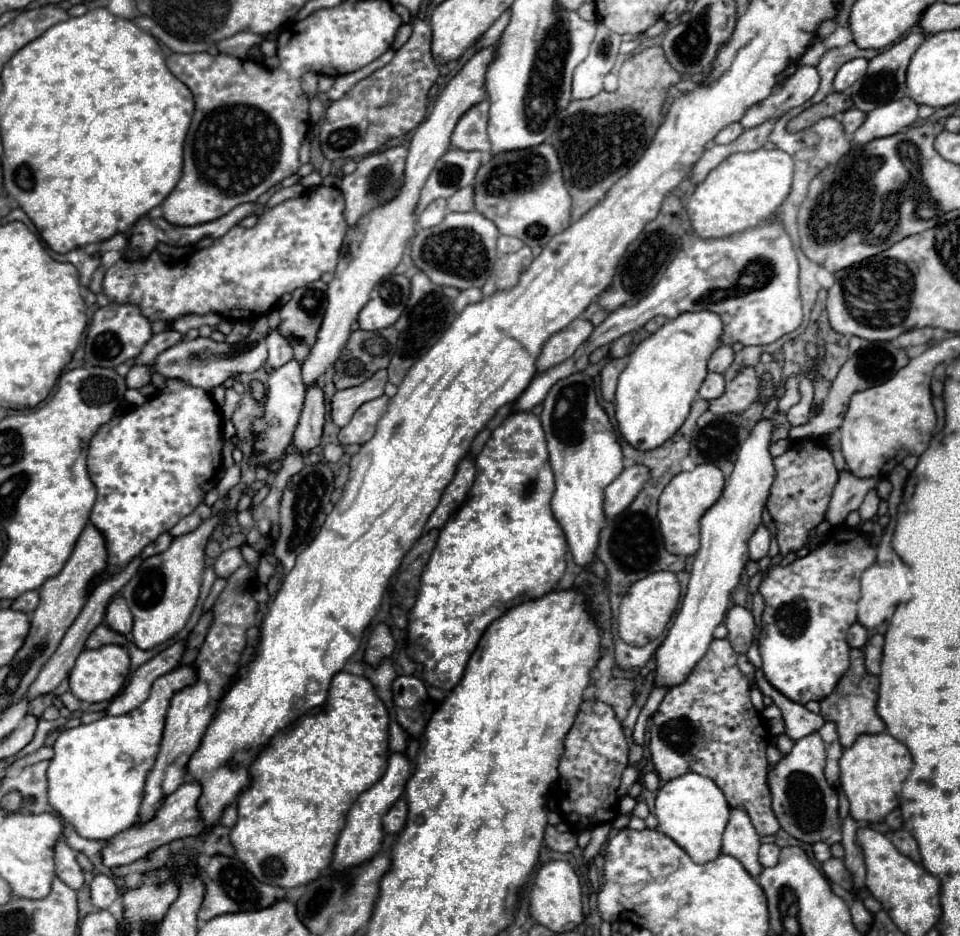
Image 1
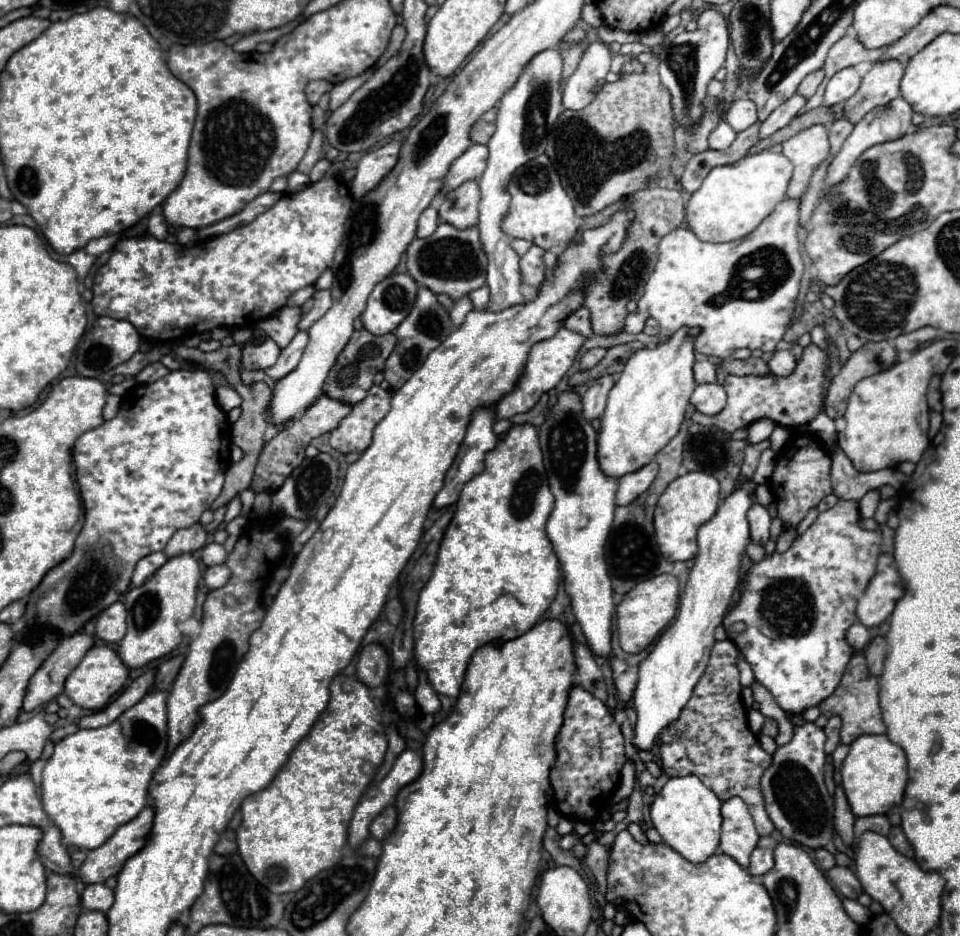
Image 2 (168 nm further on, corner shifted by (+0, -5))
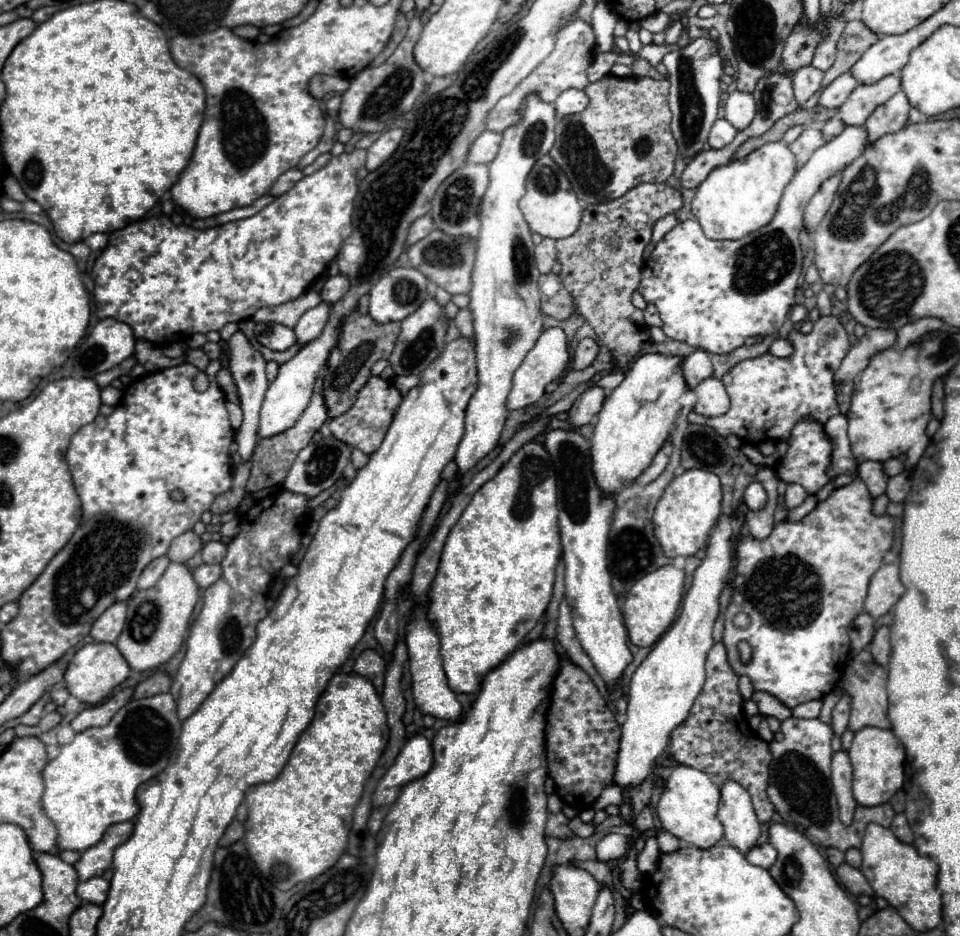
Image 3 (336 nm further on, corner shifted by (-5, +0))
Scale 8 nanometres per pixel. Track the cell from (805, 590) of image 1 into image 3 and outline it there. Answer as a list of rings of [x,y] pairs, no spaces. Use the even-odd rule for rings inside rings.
[[[856,478],[848,486],[834,490],[828,500],[820,502],[800,522],[780,522],[766,540],[742,538],[736,548],[736,572],[732,580],[734,594],[726,610],[726,630],[722,638],[734,672],[738,676],[748,676],[754,690],[772,694],[788,708],[830,694],[842,676],[850,652],[848,626],[864,610],[870,578],[880,568],[884,554],[892,546],[892,528],[894,522],[888,514],[872,514],[872,496],[866,484]],[[738,612],[750,616],[752,624],[748,628],[736,628],[732,624],[732,618]],[[742,640],[752,646],[750,662],[740,660],[736,646]]]

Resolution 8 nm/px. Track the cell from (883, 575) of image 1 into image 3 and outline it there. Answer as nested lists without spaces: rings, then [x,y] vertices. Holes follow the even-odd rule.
[[[898,562],[882,564],[870,580],[868,596],[864,602],[864,610],[872,618],[880,618],[898,602],[898,598],[906,592],[898,576]]]

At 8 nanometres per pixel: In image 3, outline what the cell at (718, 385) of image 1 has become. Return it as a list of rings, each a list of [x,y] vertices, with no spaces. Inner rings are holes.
[[[714,376],[702,380],[694,388],[694,394],[698,396],[694,410],[702,416],[720,416],[730,408],[730,400],[724,390],[724,384]]]

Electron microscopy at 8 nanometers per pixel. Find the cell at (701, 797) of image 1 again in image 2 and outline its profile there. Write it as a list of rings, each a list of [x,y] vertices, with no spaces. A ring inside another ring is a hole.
[[[695,775],[671,777],[651,805],[651,821],[663,841],[691,863],[703,863],[719,847],[721,801]]]

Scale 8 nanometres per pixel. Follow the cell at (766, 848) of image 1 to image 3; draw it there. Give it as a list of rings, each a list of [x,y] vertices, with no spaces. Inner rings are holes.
[[[760,844],[760,846],[754,846],[748,854],[746,854],[746,860],[754,866],[760,866],[760,868],[770,868],[774,862],[776,862],[776,850],[772,844]]]

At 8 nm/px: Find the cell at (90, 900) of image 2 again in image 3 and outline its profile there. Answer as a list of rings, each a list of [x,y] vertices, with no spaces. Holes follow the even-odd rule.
[[[90,878],[86,882],[80,882],[76,892],[82,900],[102,906],[104,900],[108,898],[108,890],[110,890],[110,882],[106,882],[104,878]]]

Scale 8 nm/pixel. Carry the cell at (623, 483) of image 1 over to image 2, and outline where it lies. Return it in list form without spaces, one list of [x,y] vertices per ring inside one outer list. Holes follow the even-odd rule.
[[[657,461],[647,463],[645,467],[641,467],[635,473],[627,473],[619,479],[619,489],[617,489],[617,505],[629,505],[633,499],[637,499],[641,493],[645,493],[649,489],[649,485],[653,483],[655,475],[659,471]]]

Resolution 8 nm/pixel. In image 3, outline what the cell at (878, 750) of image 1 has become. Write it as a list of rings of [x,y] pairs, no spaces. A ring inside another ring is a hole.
[[[862,728],[854,734],[854,742],[850,748],[850,762],[854,768],[852,792],[860,806],[878,806],[886,804],[904,784],[904,746],[890,730],[882,728]]]

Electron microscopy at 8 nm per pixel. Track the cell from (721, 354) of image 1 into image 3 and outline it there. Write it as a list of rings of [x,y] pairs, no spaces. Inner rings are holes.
[[[696,350],[690,356],[686,356],[682,362],[682,368],[684,368],[684,378],[686,378],[688,388],[694,388],[696,384],[700,384],[702,380],[714,374],[710,354],[704,350]]]

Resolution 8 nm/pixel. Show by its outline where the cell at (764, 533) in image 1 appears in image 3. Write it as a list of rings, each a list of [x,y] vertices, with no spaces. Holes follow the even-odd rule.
[[[752,482],[744,492],[744,502],[746,502],[748,510],[752,510],[752,512],[762,510],[766,506],[766,500],[768,500],[768,496],[760,482]]]

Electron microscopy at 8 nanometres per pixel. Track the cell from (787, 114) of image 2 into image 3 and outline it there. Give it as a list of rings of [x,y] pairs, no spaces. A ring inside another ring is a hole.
[[[804,66],[794,74],[794,98],[796,102],[802,106],[814,92],[818,92],[820,82],[822,82],[822,72],[812,68],[812,66]]]

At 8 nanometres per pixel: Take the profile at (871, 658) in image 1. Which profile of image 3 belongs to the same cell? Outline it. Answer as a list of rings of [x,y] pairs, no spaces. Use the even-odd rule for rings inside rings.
[[[886,626],[878,628],[872,642],[870,642],[870,652],[874,656],[874,660],[880,664],[880,666],[886,666],[888,664],[888,658],[890,658],[890,640],[888,640],[888,634],[890,630]]]

